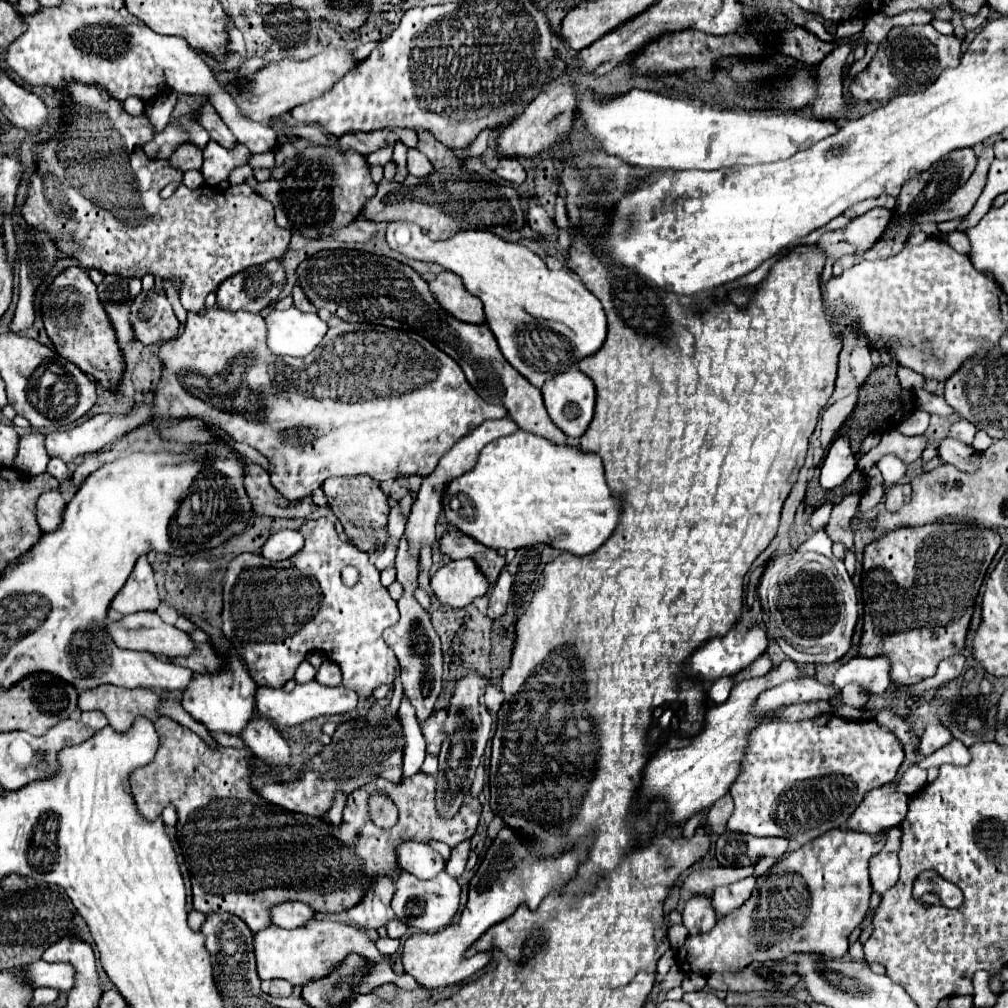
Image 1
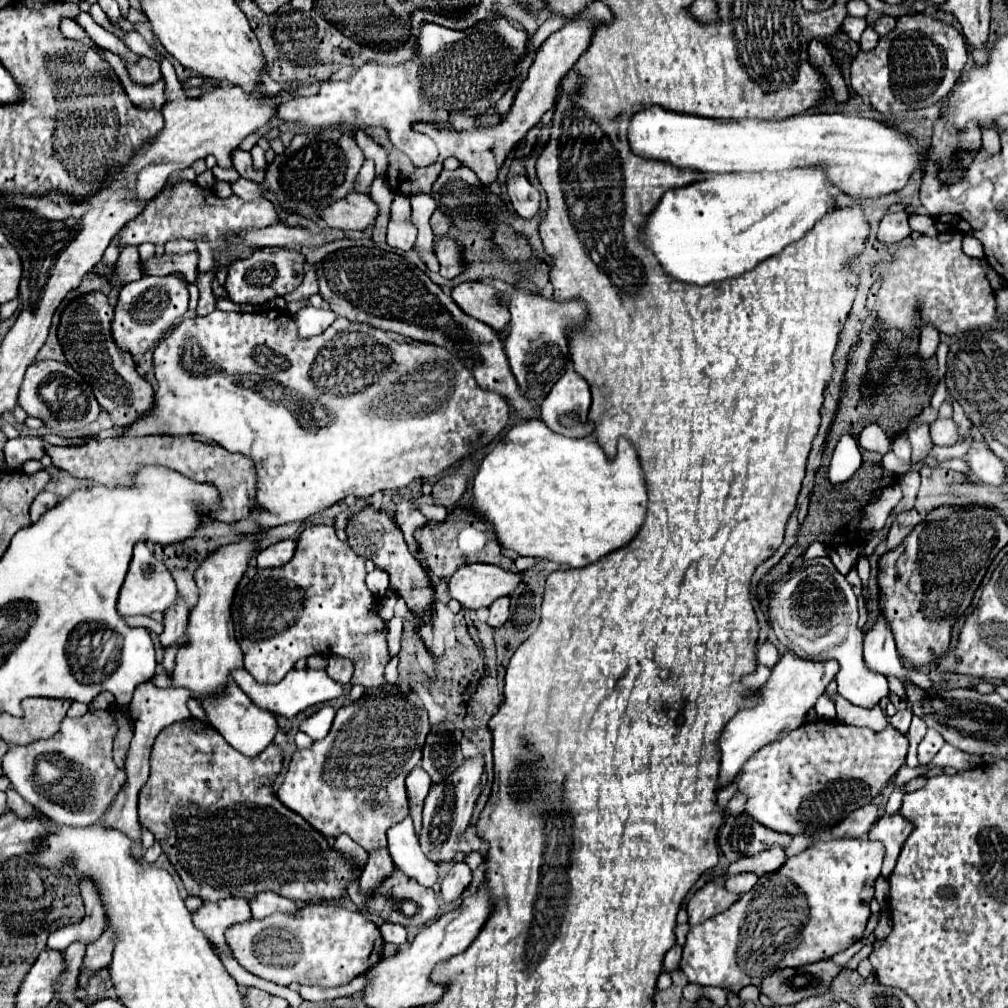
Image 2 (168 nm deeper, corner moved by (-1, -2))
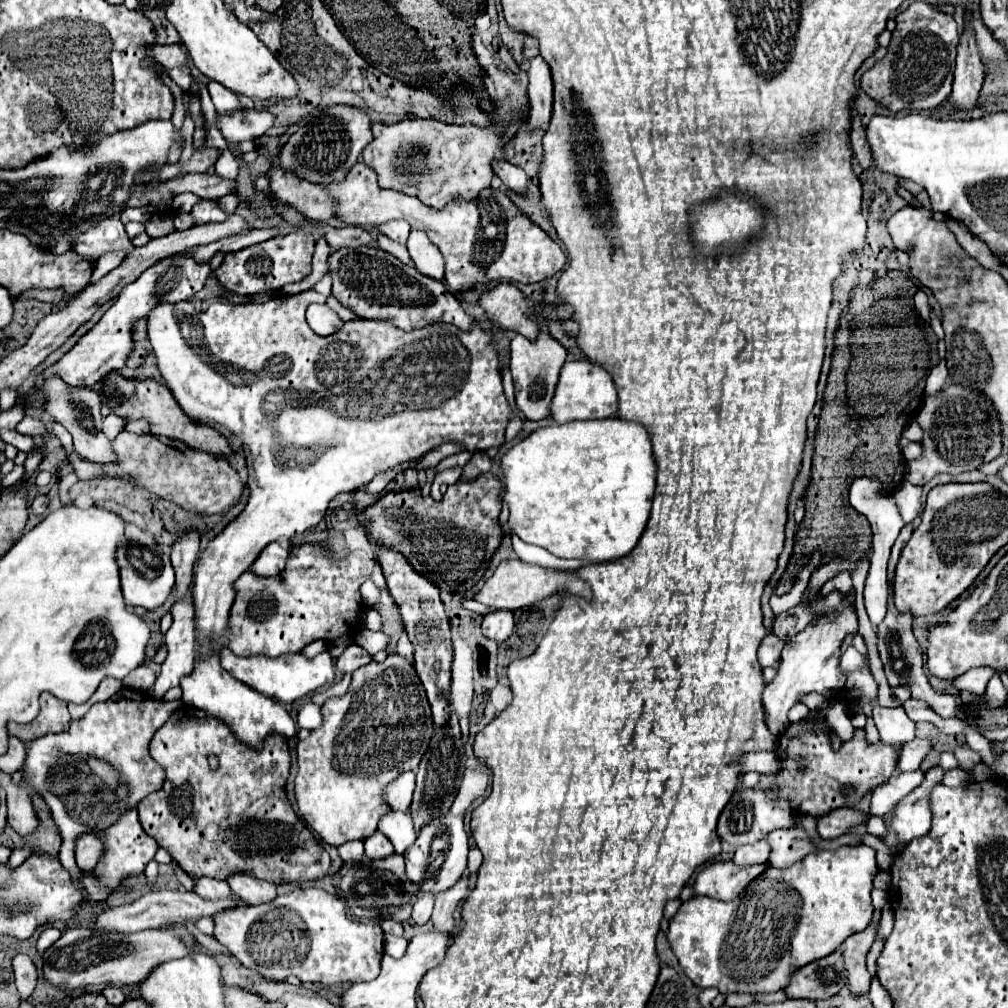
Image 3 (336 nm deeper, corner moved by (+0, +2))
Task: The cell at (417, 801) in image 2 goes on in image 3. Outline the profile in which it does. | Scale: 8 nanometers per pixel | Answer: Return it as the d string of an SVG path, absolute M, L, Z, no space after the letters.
M405 771L383 789L383 799L393 811L407 811L415 789L415 773Z

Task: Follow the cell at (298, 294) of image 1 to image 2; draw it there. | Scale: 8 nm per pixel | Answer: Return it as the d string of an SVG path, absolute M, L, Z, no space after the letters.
M310 269L310 271L304 275L304 281L302 281L292 293L288 293L284 299L286 299L288 303L292 303L292 301L306 301L306 299L310 299L310 297L316 295L316 293L318 293L316 273Z

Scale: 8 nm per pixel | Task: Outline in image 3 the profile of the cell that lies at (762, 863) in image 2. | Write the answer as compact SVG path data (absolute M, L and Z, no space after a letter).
M799 815L799 821L793 823L787 829L775 829L769 833L769 843L773 847L773 853L769 857L771 867L791 867L793 863L801 861L809 853L817 851L815 841L805 833L801 825L803 815Z

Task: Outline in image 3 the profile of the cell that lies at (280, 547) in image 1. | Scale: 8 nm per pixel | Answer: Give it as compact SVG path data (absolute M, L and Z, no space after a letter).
M269 543L261 555L257 557L257 561L251 565L251 573L255 573L257 577L273 577L277 573L281 573L281 569L285 567L289 559L289 551L283 549L279 543Z

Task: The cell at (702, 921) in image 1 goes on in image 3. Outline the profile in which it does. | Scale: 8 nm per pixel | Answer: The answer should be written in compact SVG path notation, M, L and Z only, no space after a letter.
M717 861L707 865L699 873L693 889L697 895L707 895L707 897L723 899L723 901L735 899L767 867L769 863L739 867L733 861Z

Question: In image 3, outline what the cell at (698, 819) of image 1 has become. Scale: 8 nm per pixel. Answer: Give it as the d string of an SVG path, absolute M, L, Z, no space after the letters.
M755 751L741 759L743 773L747 771L759 771L759 773L775 773L779 769L779 759L773 751Z

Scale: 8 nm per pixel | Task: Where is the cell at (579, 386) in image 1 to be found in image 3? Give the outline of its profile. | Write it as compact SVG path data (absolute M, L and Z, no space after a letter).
M567 361L561 369L561 379L551 403L553 419L563 425L569 421L585 419L609 419L617 415L617 391L611 375L591 361Z

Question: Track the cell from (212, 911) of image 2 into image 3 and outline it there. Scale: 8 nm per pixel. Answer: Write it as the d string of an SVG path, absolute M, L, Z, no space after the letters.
M199 877L195 879L195 887L193 891L205 899L225 899L231 895L231 889L225 881L219 879L211 879L211 877Z

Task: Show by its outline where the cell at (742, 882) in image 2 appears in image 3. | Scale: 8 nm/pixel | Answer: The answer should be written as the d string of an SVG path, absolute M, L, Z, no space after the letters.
M765 837L755 845L737 847L733 861L737 861L737 865L757 865L757 863L765 863L769 859L769 853L771 853L771 845Z

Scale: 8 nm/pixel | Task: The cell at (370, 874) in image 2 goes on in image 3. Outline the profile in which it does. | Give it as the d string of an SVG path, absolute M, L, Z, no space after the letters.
M377 831L369 839L365 839L365 853L369 855L369 859L387 857L393 853L393 845L381 831Z

